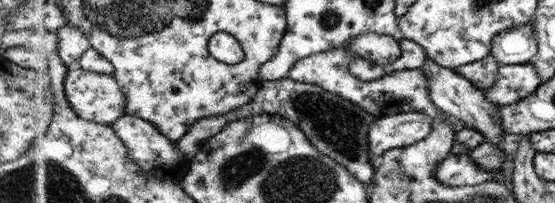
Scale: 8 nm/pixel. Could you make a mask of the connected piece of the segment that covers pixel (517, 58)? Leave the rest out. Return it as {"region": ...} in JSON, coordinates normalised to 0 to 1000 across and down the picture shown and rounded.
{"region":[[[960,94],[951,118],[901,158],[890,187],[883,271],[894,286],[901,325],[919,325],[919,315],[955,310],[968,266],[971,217],[964,177]]]}

